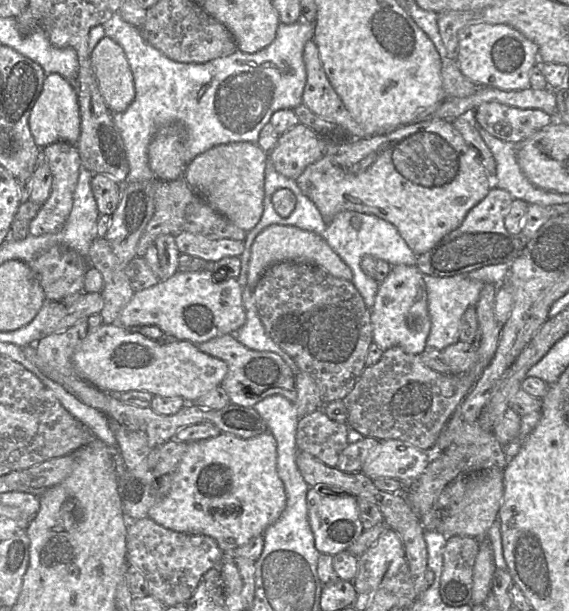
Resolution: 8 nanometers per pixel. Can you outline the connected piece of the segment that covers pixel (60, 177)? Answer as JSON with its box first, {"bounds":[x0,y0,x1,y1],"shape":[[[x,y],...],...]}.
{"bounds":[29,142,82,236],"shape":[[[54,142],[41,150],[40,160],[45,160],[53,175],[52,190],[47,201],[29,224],[29,234],[42,236],[61,231],[73,208],[74,193],[78,184],[82,161],[77,145],[68,142]]]}

